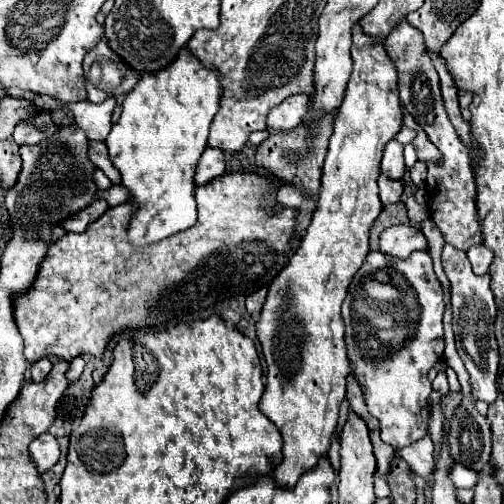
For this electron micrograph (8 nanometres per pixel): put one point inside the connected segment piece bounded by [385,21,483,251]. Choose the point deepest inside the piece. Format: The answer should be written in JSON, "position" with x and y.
{"position":[451,184]}

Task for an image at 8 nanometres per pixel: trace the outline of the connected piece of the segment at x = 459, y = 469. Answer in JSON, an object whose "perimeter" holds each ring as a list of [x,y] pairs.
{"perimeter":[[[455,463],[453,471],[449,475],[451,475],[451,481],[455,483],[457,489],[473,489],[479,481],[479,473],[473,473],[471,469],[463,467],[461,463]]]}

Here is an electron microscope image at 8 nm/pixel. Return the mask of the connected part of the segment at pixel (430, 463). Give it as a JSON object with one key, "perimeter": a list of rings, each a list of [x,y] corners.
{"perimeter":[[[425,435],[421,441],[417,441],[417,443],[409,445],[409,447],[397,449],[397,455],[403,457],[409,463],[409,467],[413,469],[415,475],[427,477],[433,471],[433,467],[435,467],[433,451],[435,451],[435,445],[433,445],[431,437]]]}

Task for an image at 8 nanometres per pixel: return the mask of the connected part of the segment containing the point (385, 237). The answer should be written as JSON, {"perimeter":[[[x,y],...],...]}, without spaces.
{"perimeter":[[[395,225],[381,233],[379,251],[389,257],[405,259],[413,251],[421,251],[421,249],[427,249],[427,239],[419,229],[411,225]]]}

